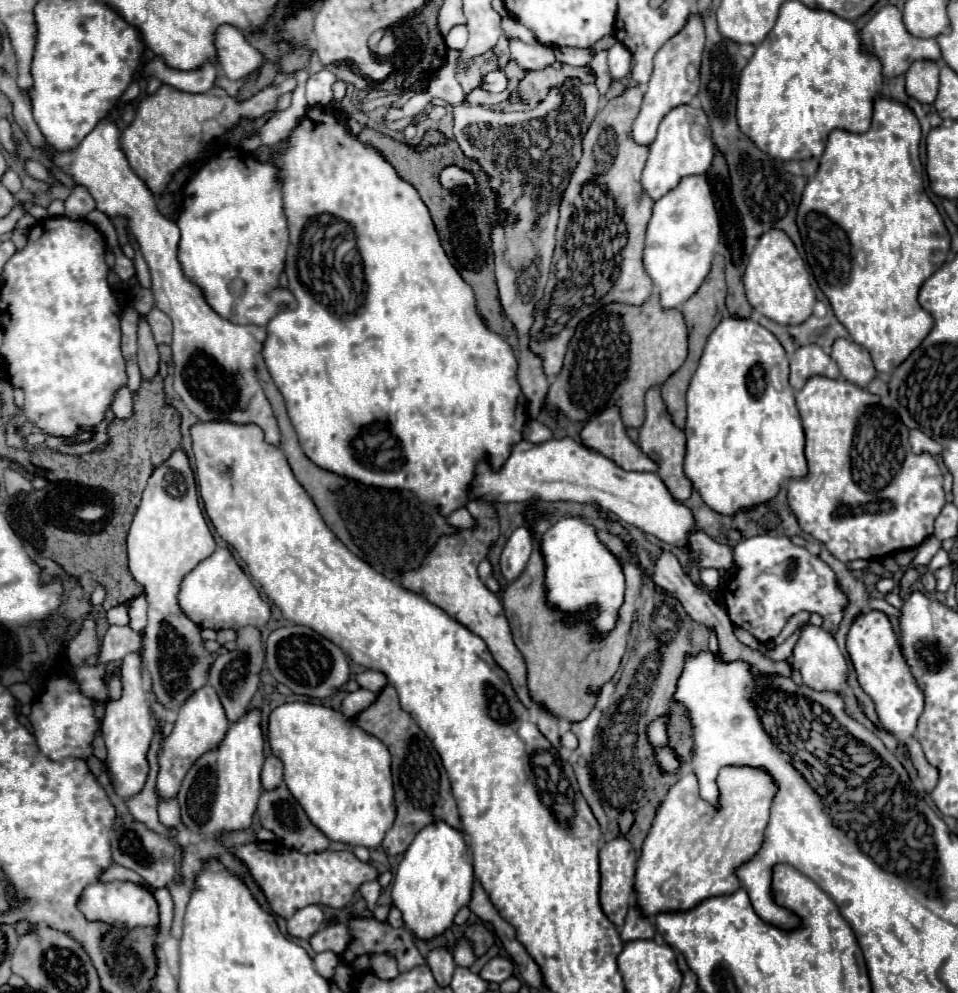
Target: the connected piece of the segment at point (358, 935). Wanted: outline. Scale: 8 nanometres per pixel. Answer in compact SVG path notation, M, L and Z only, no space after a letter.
M351 918L349 928L353 934L353 942L341 956L341 960L347 964L351 964L353 958L359 954L377 952L393 954L399 962L399 972L407 972L413 966L425 964L425 958L419 954L407 928L393 928L387 922L379 922L375 918Z

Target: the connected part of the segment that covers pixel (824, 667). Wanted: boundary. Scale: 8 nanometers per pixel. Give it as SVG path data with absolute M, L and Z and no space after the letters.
M809 622L799 624L797 630L799 630L799 640L795 642L795 646L793 646L793 654L791 654L791 658L789 658L791 666L797 668L797 670L801 672L803 682L805 682L807 686L811 686L813 690L833 690L833 692L839 692L839 694L843 696L843 692L841 692L841 682L847 680L847 662L845 662L845 658L843 658L839 646L837 646L833 634L831 634L829 630L825 630L825 628L821 628L821 626L813 626L813 624L809 624Z

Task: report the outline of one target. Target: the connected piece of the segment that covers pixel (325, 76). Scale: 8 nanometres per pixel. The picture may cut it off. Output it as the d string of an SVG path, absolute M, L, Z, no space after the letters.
M319 70L309 76L307 80L307 102L309 106L315 106L315 102L329 102L331 100L331 86L337 80L335 74L329 70Z

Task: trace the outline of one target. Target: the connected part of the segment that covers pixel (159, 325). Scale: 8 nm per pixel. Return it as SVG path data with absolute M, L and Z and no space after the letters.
M153 308L151 312L145 314L149 326L151 326L151 332L153 332L153 338L157 344L169 344L171 342L171 320L167 314L163 314L159 308Z

